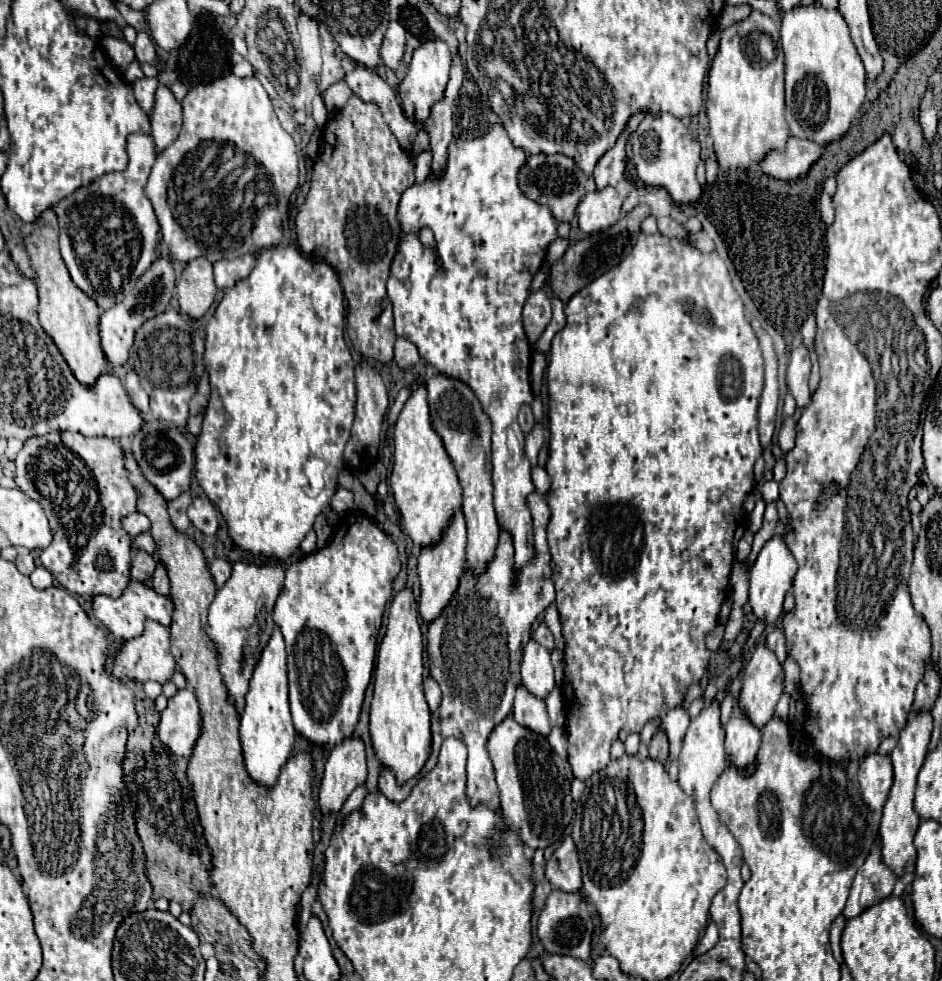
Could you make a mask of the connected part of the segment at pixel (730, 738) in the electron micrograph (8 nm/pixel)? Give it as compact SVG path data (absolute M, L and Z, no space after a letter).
M734 705L732 717L726 725L726 755L728 761L734 763L738 769L746 769L756 761L756 753L760 749L760 729L756 729Z

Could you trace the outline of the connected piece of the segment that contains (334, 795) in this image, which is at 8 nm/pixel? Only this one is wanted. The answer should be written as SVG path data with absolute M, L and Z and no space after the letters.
M358 737L344 739L330 751L318 787L318 805L324 815L338 813L350 793L366 781L366 753Z

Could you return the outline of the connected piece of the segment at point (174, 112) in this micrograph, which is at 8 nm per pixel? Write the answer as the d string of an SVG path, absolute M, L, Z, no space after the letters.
M160 85L156 91L156 105L150 115L152 121L152 139L156 143L156 149L166 149L180 133L182 125L182 105L176 101L174 93Z

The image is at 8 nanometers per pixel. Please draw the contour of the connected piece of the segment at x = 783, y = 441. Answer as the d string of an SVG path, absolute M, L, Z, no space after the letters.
M786 417L780 427L780 433L778 433L778 445L784 453L788 453L788 449L792 449L794 437L796 437L796 421L792 417Z

